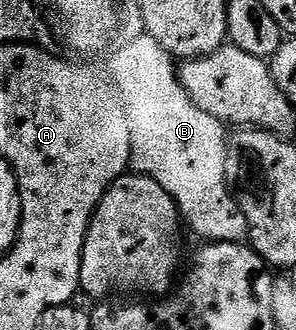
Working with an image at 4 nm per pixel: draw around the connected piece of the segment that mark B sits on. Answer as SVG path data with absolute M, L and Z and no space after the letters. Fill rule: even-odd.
M143 34L139 38L135 38L135 42L131 42L131 46L123 46L123 50L113 53L111 63L113 63L113 72L111 71L113 85L121 92L123 102L127 106L127 118L131 122L131 154L129 155L129 162L132 171L138 176L150 176L152 180L159 182L159 186L163 186L163 190L167 190L167 194L176 202L180 219L184 223L186 220L202 236L202 241L231 242L232 244L244 241L249 230L249 223L246 222L245 215L238 208L237 201L227 182L227 150L229 149L229 141L227 139L226 125L222 121L216 120L211 114L207 114L207 110L199 110L199 106L195 106L195 102L191 102L187 90L181 84L175 57L154 36Z

